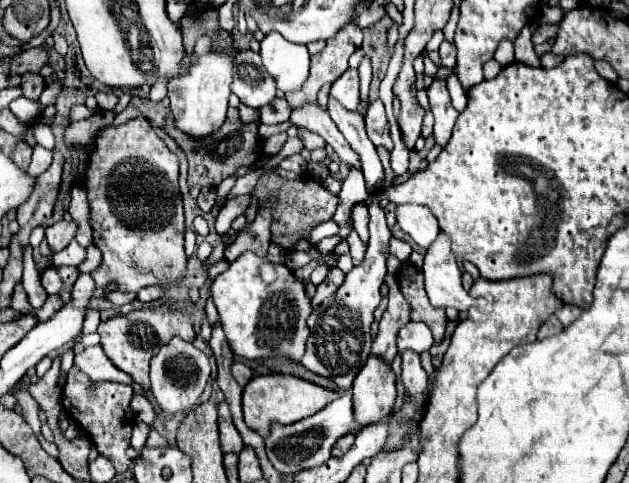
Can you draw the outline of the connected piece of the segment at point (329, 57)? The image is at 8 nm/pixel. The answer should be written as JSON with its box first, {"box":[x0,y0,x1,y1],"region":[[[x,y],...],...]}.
{"box":[285,24,363,110],"region":[[[355,24],[343,26],[335,38],[329,38],[323,52],[311,56],[311,74],[305,86],[295,94],[285,94],[289,106],[295,110],[299,106],[315,102],[317,92],[325,84],[333,84],[347,70],[347,60],[361,46],[361,40],[363,32]]]}

